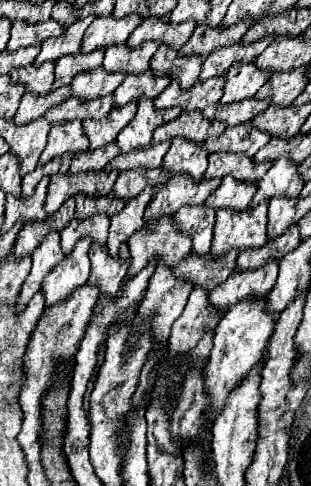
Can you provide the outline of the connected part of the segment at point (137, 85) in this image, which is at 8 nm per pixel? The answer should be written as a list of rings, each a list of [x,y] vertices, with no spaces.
[[[146,70],[142,74],[128,74],[120,88],[114,92],[116,106],[124,106],[124,102],[130,102],[132,98],[140,98],[142,94],[146,98],[156,98],[166,86],[170,76],[154,76],[152,70]]]

